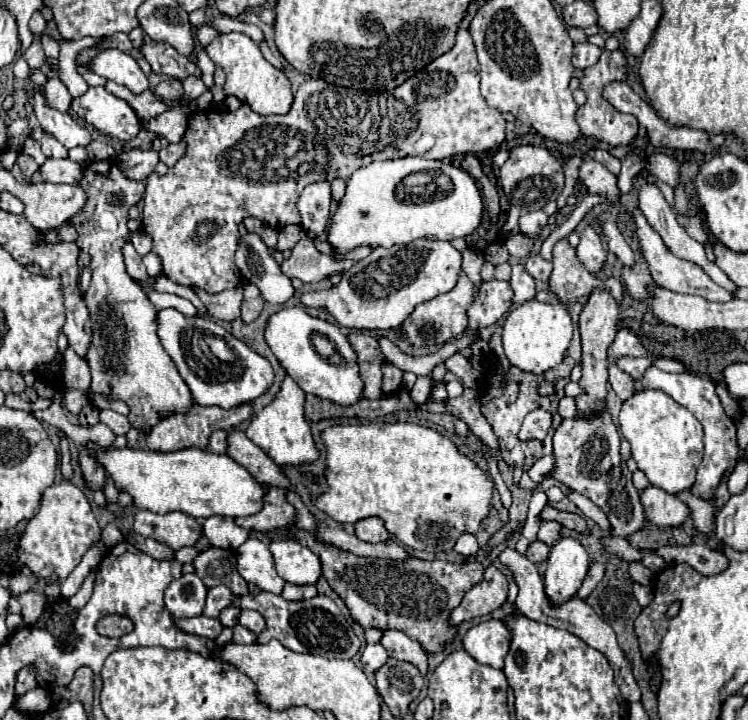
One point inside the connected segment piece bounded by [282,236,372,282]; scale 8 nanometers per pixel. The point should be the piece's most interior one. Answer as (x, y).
(305, 262)

